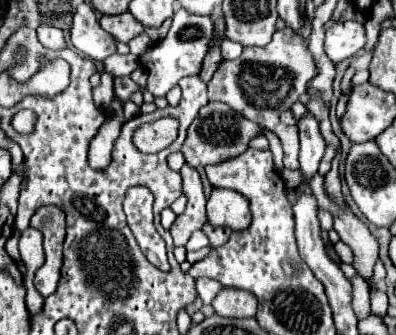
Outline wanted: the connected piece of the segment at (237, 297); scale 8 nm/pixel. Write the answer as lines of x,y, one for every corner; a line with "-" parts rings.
222,288
212,300
212,306
218,316
226,318
252,318
256,316
256,296
238,288

